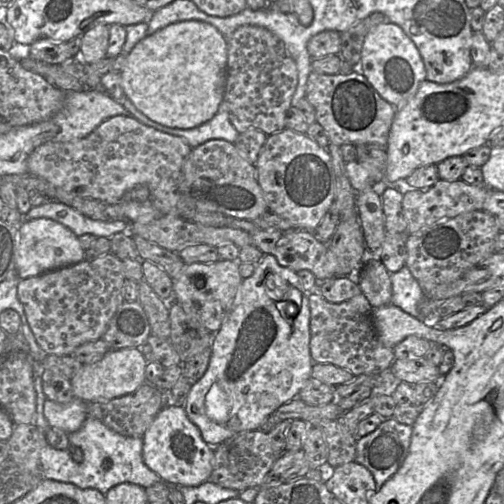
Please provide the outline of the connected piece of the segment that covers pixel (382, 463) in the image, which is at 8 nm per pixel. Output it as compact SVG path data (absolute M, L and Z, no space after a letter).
M386 418L371 433L357 437L357 463L366 467L378 489L399 469L409 449L412 426Z

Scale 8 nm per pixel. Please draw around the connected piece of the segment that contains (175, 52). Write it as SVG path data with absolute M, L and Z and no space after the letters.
M188 20L169 24L133 47L120 74L126 97L149 119L170 128L195 128L211 120L223 101L227 42L207 22Z

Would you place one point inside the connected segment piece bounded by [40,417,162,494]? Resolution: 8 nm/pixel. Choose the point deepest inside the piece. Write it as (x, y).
(109, 459)

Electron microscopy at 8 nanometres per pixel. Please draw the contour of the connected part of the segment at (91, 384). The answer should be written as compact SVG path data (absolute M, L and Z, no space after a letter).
M139 348L111 349L100 361L83 364L70 380L74 397L85 402L104 402L132 393L146 382L146 364Z

